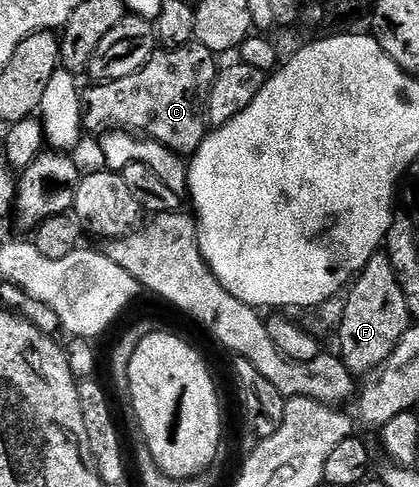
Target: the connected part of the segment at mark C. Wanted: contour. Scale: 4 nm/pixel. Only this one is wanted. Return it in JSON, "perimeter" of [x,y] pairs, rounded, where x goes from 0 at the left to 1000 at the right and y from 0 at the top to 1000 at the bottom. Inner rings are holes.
{"perimeter":[[[458,88],[434,92],[427,101],[389,101],[372,105],[337,138],[337,146],[317,146],[317,154],[298,154],[298,162],[239,166],[217,170],[196,185],[198,261],[210,275],[243,275],[248,269],[289,265],[403,302],[415,314],[463,318],[480,302],[499,271],[494,246],[494,205],[513,168],[518,148],[516,111],[501,109],[487,92]]]}

